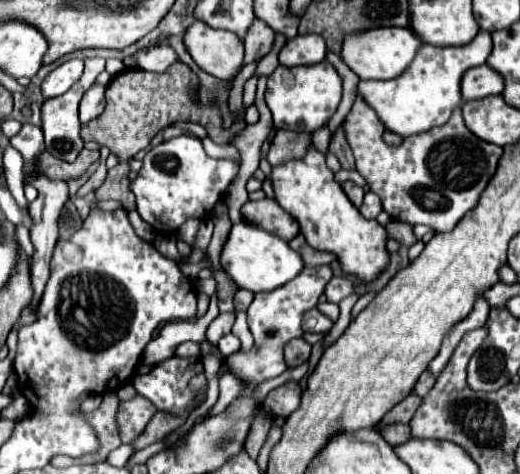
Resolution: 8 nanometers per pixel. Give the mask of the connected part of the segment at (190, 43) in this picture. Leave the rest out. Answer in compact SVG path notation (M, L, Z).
M195 21L185 33L185 45L193 61L219 79L235 79L241 71L245 49L243 41L225 29L213 29L203 21Z

